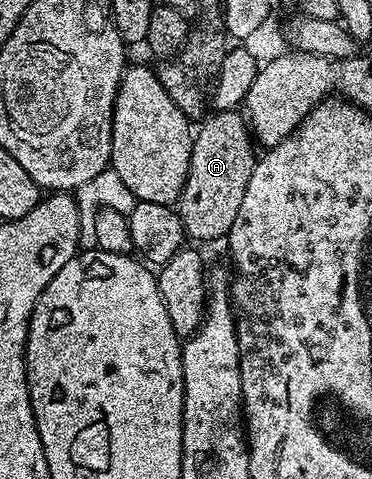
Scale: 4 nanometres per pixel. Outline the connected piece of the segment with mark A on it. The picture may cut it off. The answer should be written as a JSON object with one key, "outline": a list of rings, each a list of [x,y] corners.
{"outline":[[[238,110],[215,111],[213,115],[207,115],[201,121],[202,129],[193,133],[188,178],[184,182],[184,190],[178,193],[176,211],[182,229],[191,241],[229,237],[256,159],[256,144],[245,115]]]}

